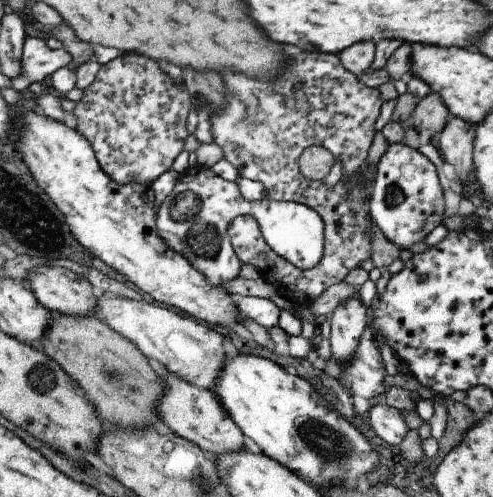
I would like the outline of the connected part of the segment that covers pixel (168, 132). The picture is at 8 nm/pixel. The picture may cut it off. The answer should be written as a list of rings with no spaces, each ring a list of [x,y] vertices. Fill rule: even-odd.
[[[122,54],[122,56],[118,56],[118,58],[114,58],[114,60],[101,65],[95,80],[86,87],[83,92],[82,98],[76,102],[73,110],[77,122],[75,129],[82,136],[85,136],[86,140],[92,145],[100,168],[102,168],[112,180],[120,184],[126,184],[132,181],[150,184],[161,174],[172,169],[174,159],[183,151],[184,140],[186,140],[190,134],[186,129],[186,118],[188,118],[188,114],[190,114],[190,110],[192,109],[192,97],[189,95],[185,84],[176,84],[176,80],[172,80],[166,72],[162,72],[160,66],[158,66],[154,60],[148,60],[148,58],[142,58],[142,56],[134,56],[134,54]]]

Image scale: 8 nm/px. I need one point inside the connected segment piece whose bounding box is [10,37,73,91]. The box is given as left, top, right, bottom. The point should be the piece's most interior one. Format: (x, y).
(38, 61)

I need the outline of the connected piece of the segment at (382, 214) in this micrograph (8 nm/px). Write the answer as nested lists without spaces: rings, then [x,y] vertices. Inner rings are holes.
[[[403,142],[389,143],[388,149],[376,165],[377,169],[373,180],[371,198],[369,200],[369,214],[378,230],[391,240],[400,249],[407,249],[416,244],[438,225],[442,225],[444,218],[444,193],[438,181],[436,166],[418,149],[414,149]]]

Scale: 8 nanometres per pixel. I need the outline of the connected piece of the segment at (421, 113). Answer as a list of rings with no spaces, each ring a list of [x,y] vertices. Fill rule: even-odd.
[[[430,91],[415,108],[415,114],[412,116],[415,120],[414,127],[418,132],[424,128],[430,128],[435,132],[432,136],[432,140],[435,141],[446,124],[448,113],[448,107],[443,103],[440,95]]]

